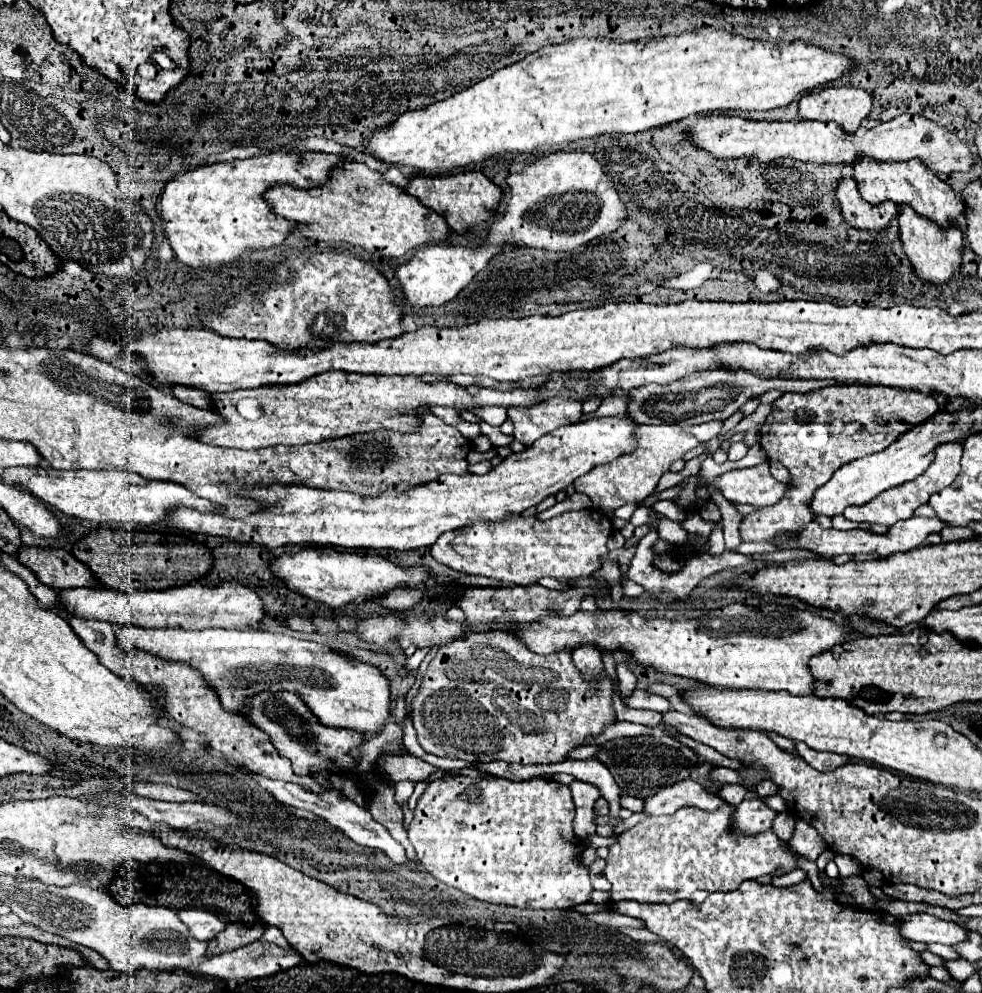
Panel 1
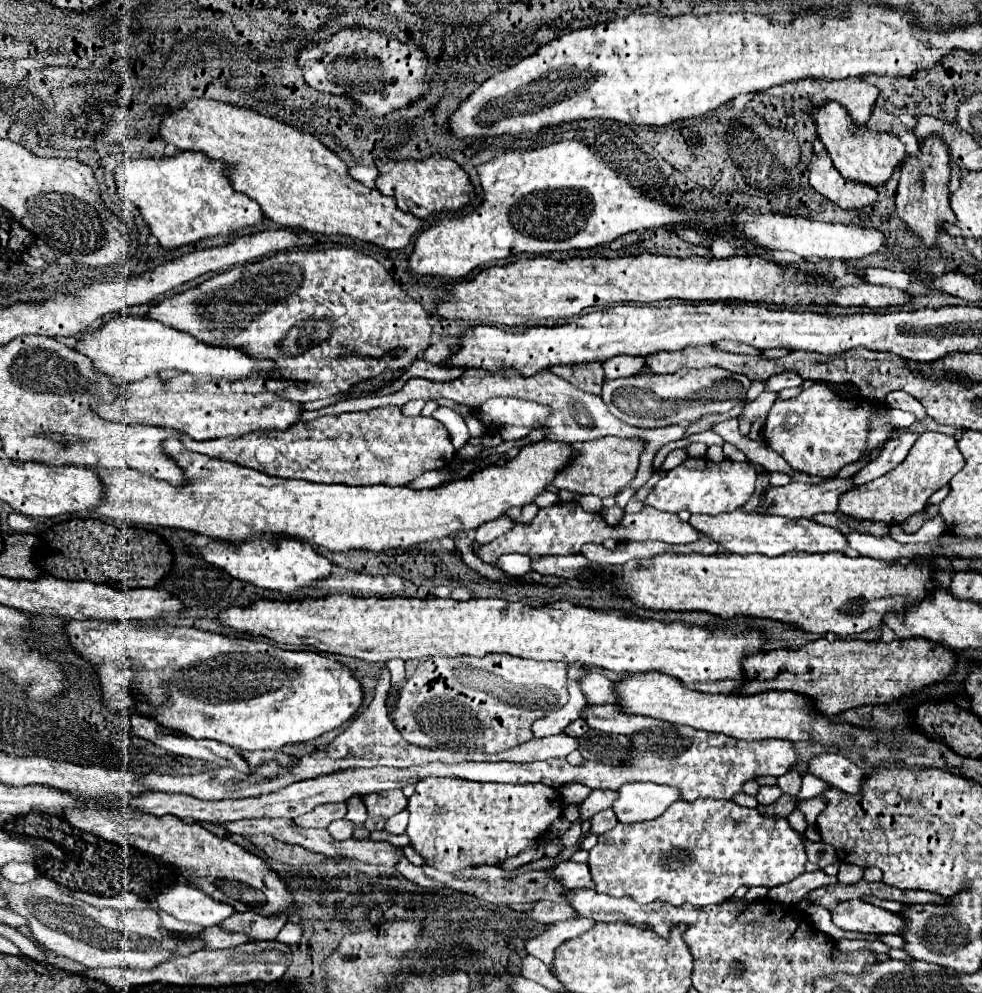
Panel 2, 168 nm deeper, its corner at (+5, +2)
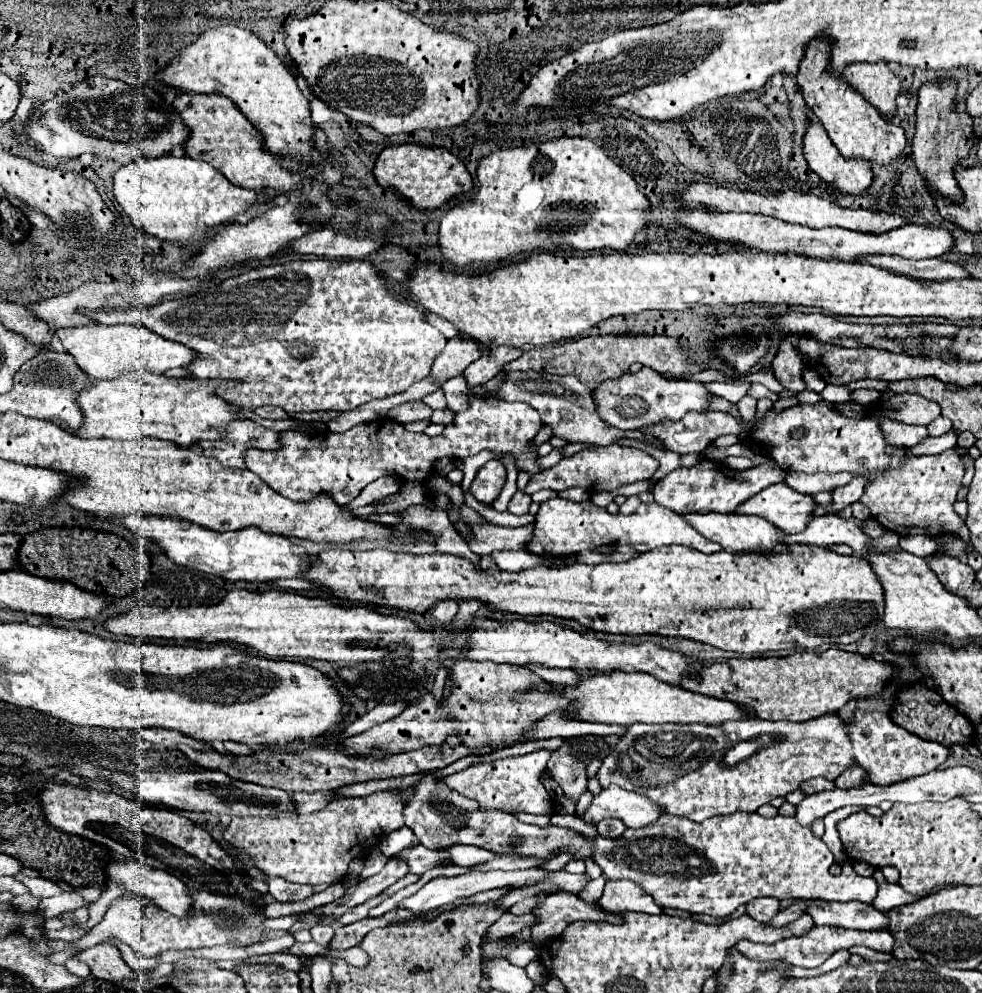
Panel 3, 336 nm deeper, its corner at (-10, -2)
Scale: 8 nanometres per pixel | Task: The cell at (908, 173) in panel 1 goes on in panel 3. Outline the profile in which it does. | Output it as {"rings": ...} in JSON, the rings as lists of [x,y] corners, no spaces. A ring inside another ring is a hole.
{"rings":[[[811,41],[811,45],[807,45],[807,57],[803,57],[803,65],[799,65],[795,79],[805,103],[813,109],[843,157],[861,157],[879,165],[889,165],[903,155],[907,143],[903,129],[883,119],[865,97],[839,77],[839,73],[827,73],[827,45],[823,45],[823,41]]]}

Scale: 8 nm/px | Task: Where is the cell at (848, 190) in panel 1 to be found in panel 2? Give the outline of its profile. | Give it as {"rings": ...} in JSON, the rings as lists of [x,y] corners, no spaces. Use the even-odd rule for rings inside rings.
{"rings":[[[828,155],[814,157],[810,167],[810,183],[820,195],[848,211],[864,209],[866,205],[872,205],[878,197],[876,189],[872,189],[870,185],[846,181],[840,171],[832,165],[832,159]]]}

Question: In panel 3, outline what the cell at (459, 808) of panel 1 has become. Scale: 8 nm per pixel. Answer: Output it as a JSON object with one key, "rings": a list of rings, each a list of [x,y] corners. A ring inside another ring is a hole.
{"rings":[[[535,751],[535,753],[509,757],[509,759],[475,763],[467,767],[465,771],[445,777],[445,783],[457,793],[477,799],[483,809],[501,809],[501,811],[519,809],[533,815],[545,815],[549,809],[555,807],[553,799],[549,797],[549,793],[539,781],[539,775],[545,769],[549,757],[551,757],[551,751]]]}

